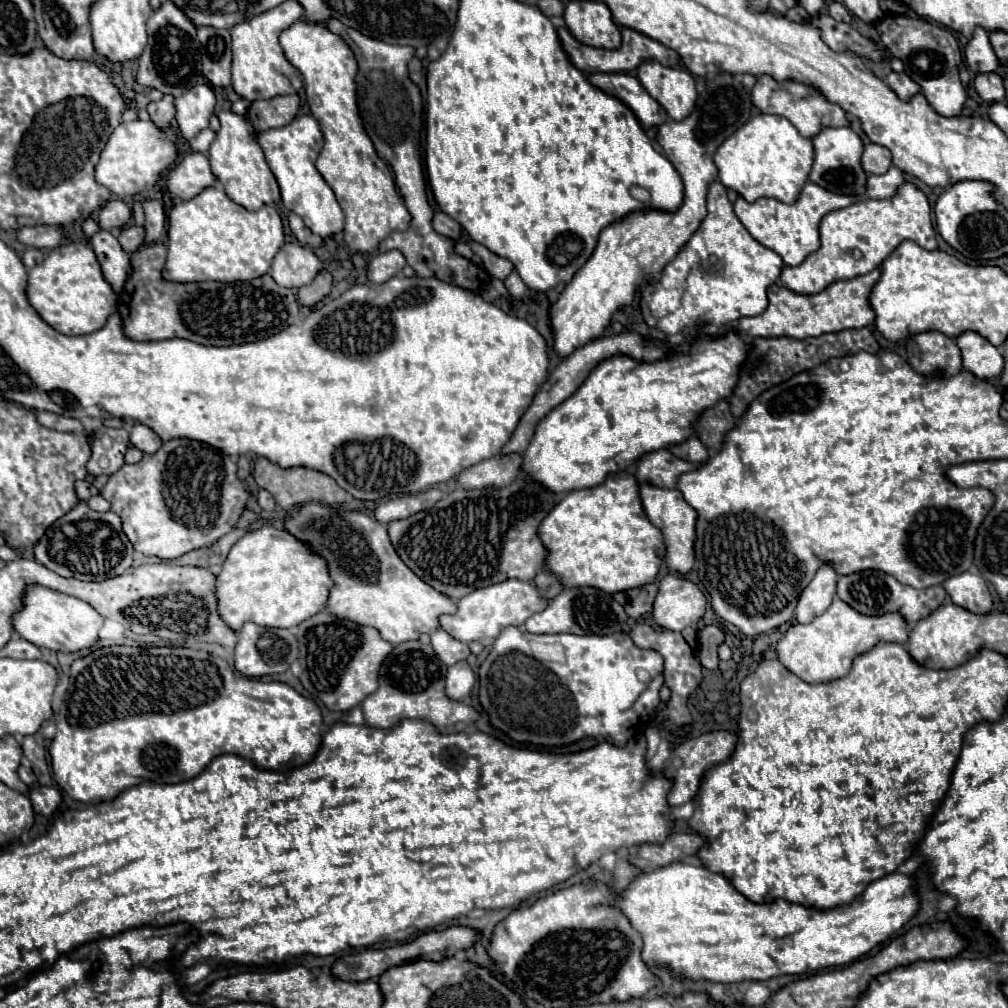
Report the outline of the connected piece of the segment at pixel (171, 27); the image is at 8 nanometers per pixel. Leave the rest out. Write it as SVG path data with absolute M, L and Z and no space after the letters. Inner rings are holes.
M166 1L152 13L146 23L148 27L148 43L140 55L136 81L142 87L158 89L162 95L184 95L194 85L202 83L202 63L200 63L200 43L196 37L196 27L174 7L174 3Z

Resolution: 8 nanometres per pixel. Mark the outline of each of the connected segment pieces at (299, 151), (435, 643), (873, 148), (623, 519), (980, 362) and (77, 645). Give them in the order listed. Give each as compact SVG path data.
M312 115L296 117L290 125L280 129L270 129L258 135L258 143L266 155L266 161L278 181L281 201L286 211L294 211L302 217L304 225L322 237L330 237L344 229L344 213L324 181L324 177L316 171L314 163L318 159L318 151L322 149L322 131Z
M436 629L430 637L432 637L430 645L444 665L454 665L458 661L464 661L470 655L466 643L458 643L456 639L450 639L450 635L446 635L446 631L442 629Z
M868 143L864 147L864 155L862 155L862 167L866 173L870 175L882 175L890 169L892 165L892 155L886 147L880 147L876 143Z
M618 471L614 475L608 475L608 479L598 487L570 491L542 519L538 525L538 537L546 547L544 565L558 577L562 589L596 587L612 595L652 583L658 575L658 569L662 567L662 537L658 535L658 529L646 519L646 515L642 515L638 483L634 483L634 477L630 473Z
M962 333L956 339L956 345L962 353L962 369L972 373L976 379L992 381L1002 373L1004 359L1000 351L978 333Z
M26 585L22 595L22 609L18 609L12 617L12 629L22 639L34 643L36 647L46 647L62 653L80 651L94 645L98 641L100 627L102 617L88 603L44 585Z

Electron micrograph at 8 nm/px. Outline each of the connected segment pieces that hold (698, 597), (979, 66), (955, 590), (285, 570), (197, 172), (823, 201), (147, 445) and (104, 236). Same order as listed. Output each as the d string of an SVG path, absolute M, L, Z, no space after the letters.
M670 573L658 583L652 619L666 631L682 631L702 619L706 605L706 597L692 581Z
M976 29L972 39L966 45L966 65L974 73L992 73L998 67L998 57L988 41L988 33L984 29Z
M960 573L942 583L946 593L950 595L952 603L976 613L976 615L986 615L992 611L992 597L988 593L986 581L980 575L972 573Z
M262 525L232 545L214 589L218 615L232 631L240 631L246 621L262 627L294 627L324 609L328 591L326 563L318 555L310 555L290 533L272 525Z
M188 153L182 161L166 173L166 187L174 197L192 199L202 189L212 187L216 183L208 157L202 153Z
M808 181L802 189L800 199L792 205L786 205L786 203L776 201L776 199L758 199L754 203L748 203L744 197L738 197L734 203L734 211L736 211L738 219L742 221L742 225L750 231L750 235L758 243L762 243L764 247L778 253L782 257L784 265L796 267L798 263L802 263L802 259L806 259L810 253L814 253L820 247L818 225L820 225L822 217L828 215L830 211L848 207L854 201L858 201L858 197L834 195L834 193Z
M134 425L130 429L130 443L142 453L154 453L162 445L162 439L158 439L158 435L154 435L146 425Z
M104 229L92 237L92 249L100 261L104 279L110 283L114 293L120 293L130 275L130 255L126 255L118 239Z

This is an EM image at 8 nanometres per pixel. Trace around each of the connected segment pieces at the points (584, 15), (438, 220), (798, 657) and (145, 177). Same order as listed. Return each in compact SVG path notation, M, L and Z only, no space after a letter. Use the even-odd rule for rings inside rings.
M568 1L564 21L570 33L584 45L618 49L620 29L614 23L610 9L598 1Z
M442 211L434 215L432 227L434 227L436 233L440 233L440 235L444 235L444 237L450 237L450 239L454 239L454 241L460 237L460 225L458 225L452 217L448 217L446 213L442 213Z
M834 597L832 605L818 615L818 619L806 625L790 625L782 639L776 643L776 659L796 677L806 683L826 683L840 677L846 677L852 661L862 651L870 651L870 647L878 645L880 641L886 643L900 643L904 645L908 639L908 625L900 615L880 615L880 617L866 617L858 615L848 603Z
M132 121L120 123L106 147L100 153L100 161L94 167L94 179L104 185L116 197L132 197L144 191L144 187L154 185L160 179L160 173L168 169L176 159L176 143L172 131L160 131L150 121Z

